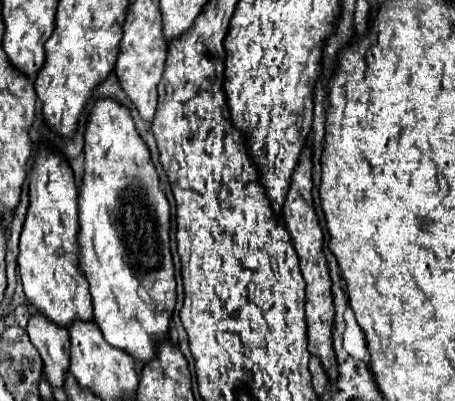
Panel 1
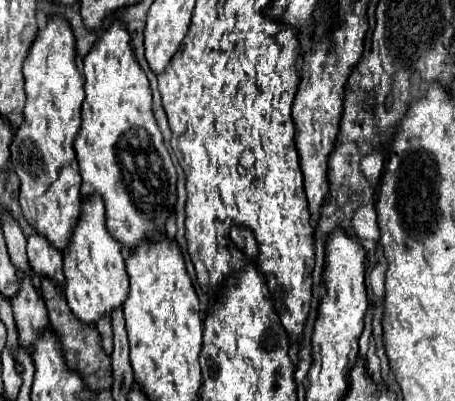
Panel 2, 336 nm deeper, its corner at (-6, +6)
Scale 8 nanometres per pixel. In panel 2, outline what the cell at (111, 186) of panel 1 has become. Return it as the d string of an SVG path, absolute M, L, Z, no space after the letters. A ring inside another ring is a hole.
M114 22L92 46L92 50L86 54L84 58L84 90L86 90L86 98L84 98L84 104L82 104L82 126L80 126L80 132L74 140L74 150L76 150L76 156L78 156L78 164L80 164L80 174L82 174L82 196L90 196L90 194L100 194L104 204L106 204L106 226L108 230L114 234L114 238L118 242L124 244L124 248L128 250L134 250L134 244L140 244L144 238L148 236L154 236L156 232L164 230L164 224L166 224L166 218L170 216L170 212L174 210L174 204L176 204L176 170L174 170L174 164L170 160L170 154L162 142L162 134L158 130L158 124L154 120L154 114L152 114L152 92L150 92L150 84L148 84L148 78L146 78L146 72L140 68L140 64L136 62L136 56L134 56L134 48L130 44L130 34L128 34L128 28L126 24L122 22Z

